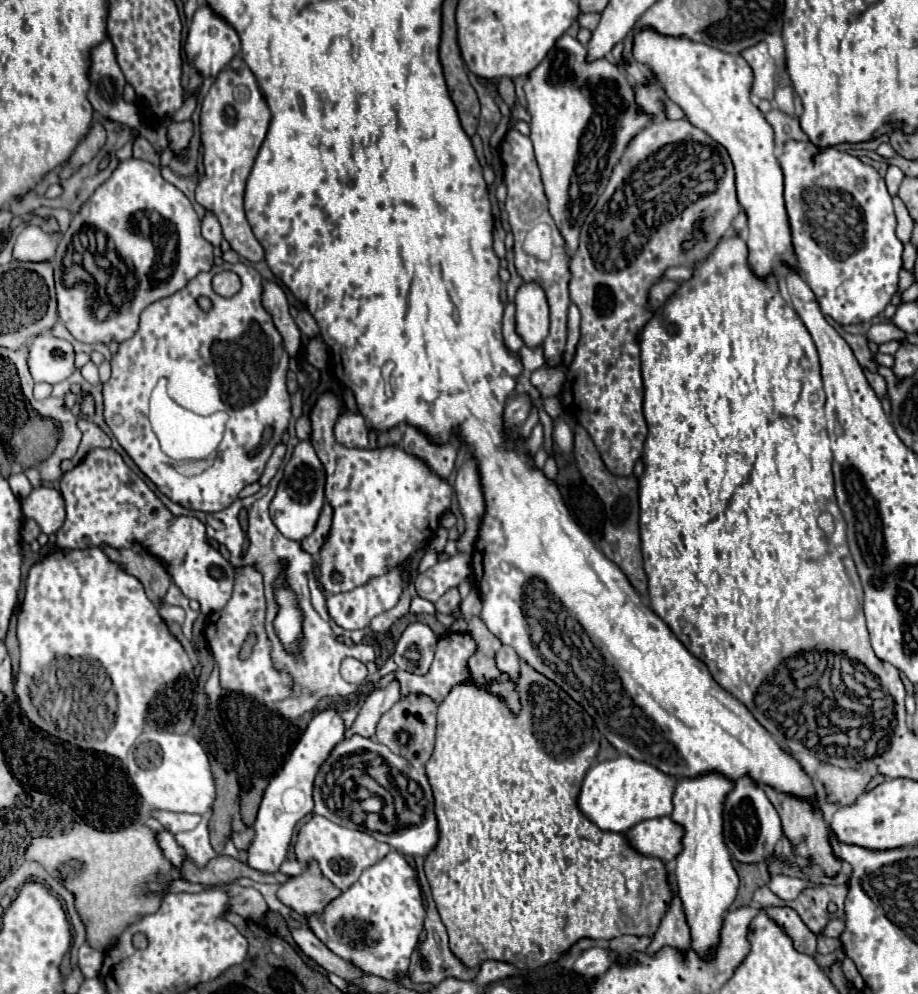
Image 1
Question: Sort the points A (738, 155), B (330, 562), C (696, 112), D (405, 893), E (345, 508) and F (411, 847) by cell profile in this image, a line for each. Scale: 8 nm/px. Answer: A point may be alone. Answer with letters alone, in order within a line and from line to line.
A C
B E
D
F

